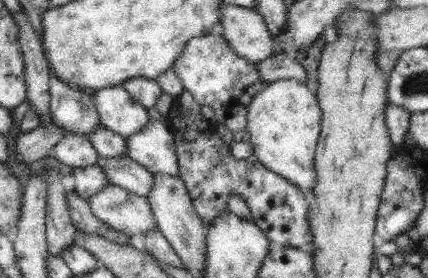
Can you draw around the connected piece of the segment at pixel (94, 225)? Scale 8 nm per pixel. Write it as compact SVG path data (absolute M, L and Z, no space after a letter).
M67 191L67 206L70 211L70 219L76 229L83 229L87 233L97 233L107 240L117 241L118 244L124 244L125 241L129 244L129 235L112 229L105 222L99 220L91 212L88 199L81 197L75 191Z

